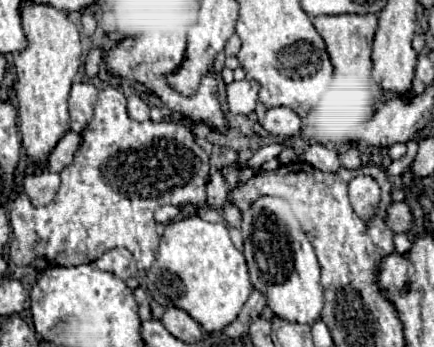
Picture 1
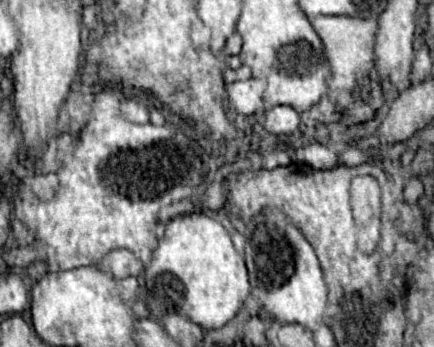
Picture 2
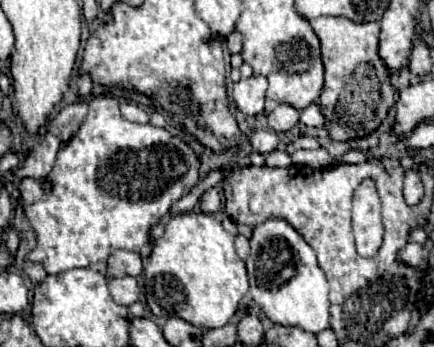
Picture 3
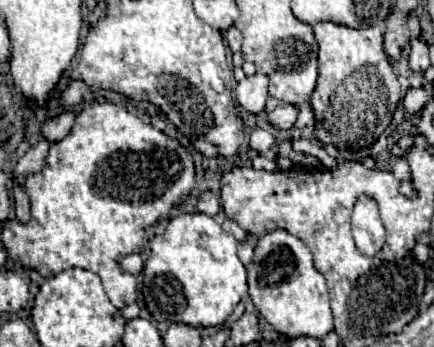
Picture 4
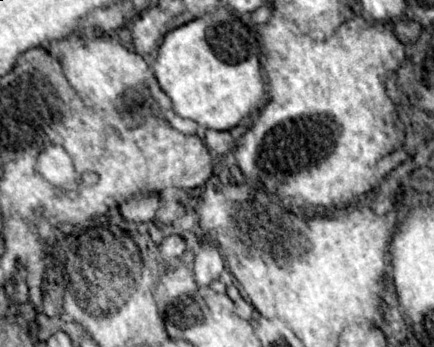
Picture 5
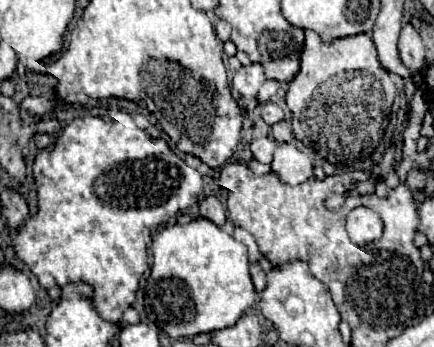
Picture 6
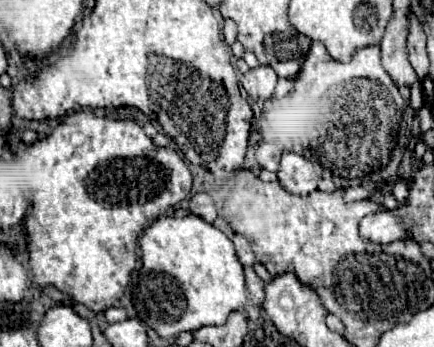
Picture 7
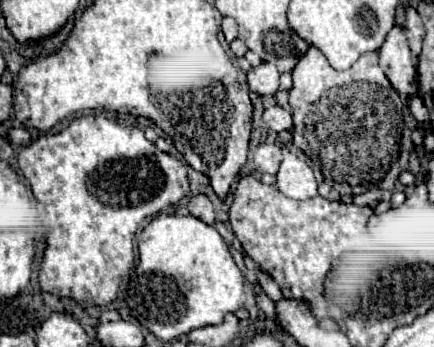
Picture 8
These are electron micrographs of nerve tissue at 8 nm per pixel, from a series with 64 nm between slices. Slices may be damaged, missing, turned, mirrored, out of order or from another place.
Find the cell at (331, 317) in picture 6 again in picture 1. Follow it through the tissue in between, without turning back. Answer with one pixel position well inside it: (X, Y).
(282, 265)

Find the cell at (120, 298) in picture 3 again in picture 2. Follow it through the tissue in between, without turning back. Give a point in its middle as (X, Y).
(130, 287)

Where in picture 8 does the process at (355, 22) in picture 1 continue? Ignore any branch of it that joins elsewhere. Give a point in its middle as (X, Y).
(352, 121)

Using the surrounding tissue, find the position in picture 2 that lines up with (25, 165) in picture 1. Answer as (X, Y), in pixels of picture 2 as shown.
(25, 165)

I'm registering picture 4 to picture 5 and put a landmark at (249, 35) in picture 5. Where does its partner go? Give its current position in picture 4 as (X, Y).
(144, 296)

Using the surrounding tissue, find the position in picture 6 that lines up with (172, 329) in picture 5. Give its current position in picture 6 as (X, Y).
(299, 34)

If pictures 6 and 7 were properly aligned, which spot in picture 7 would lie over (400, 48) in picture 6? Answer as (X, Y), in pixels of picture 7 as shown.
(408, 53)

